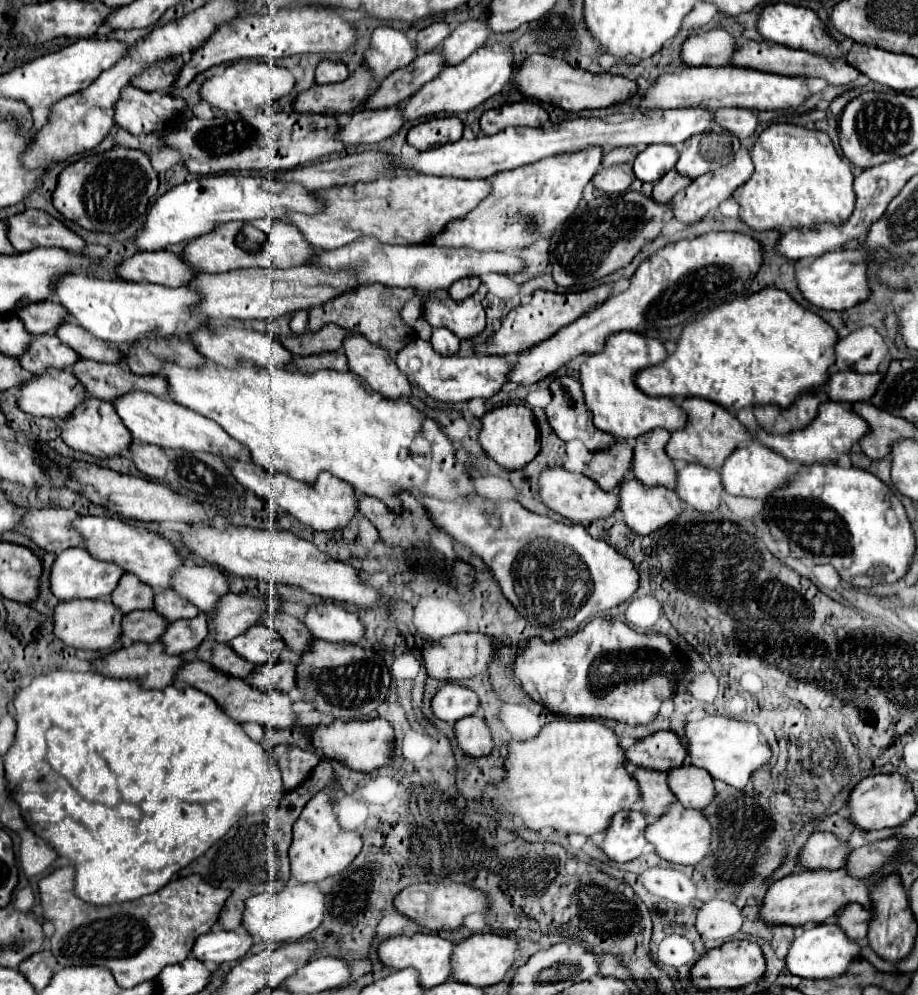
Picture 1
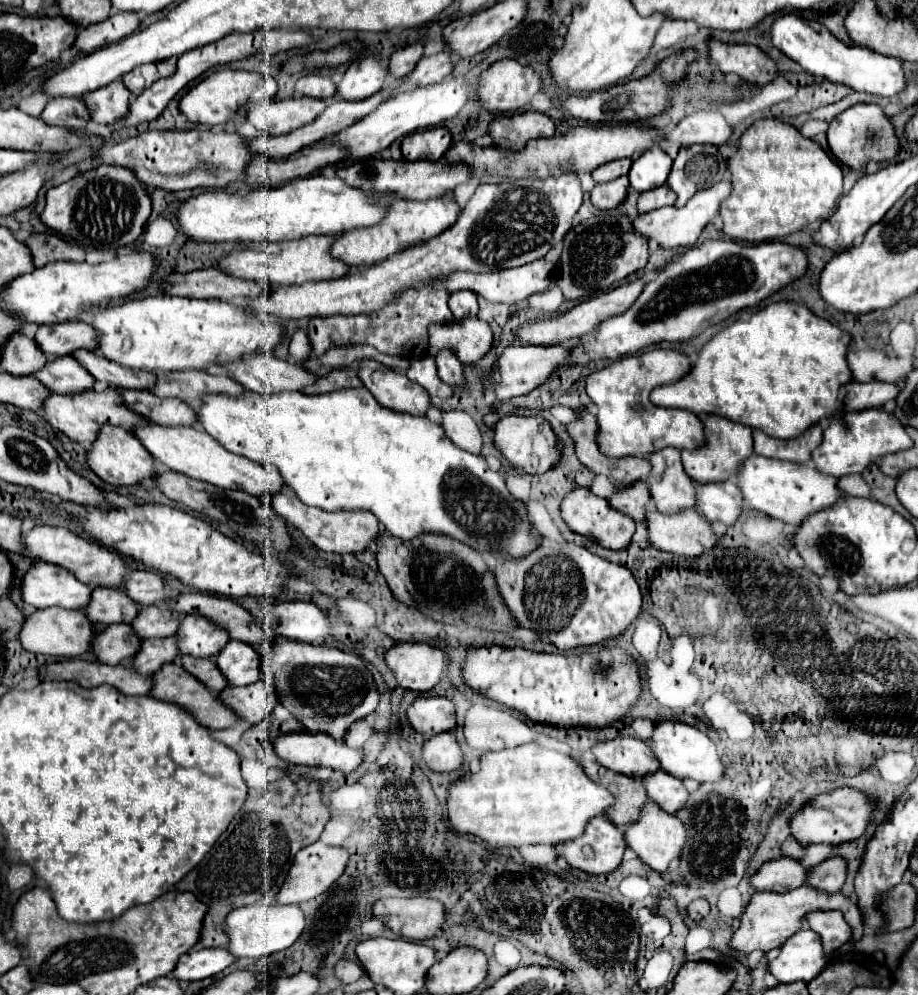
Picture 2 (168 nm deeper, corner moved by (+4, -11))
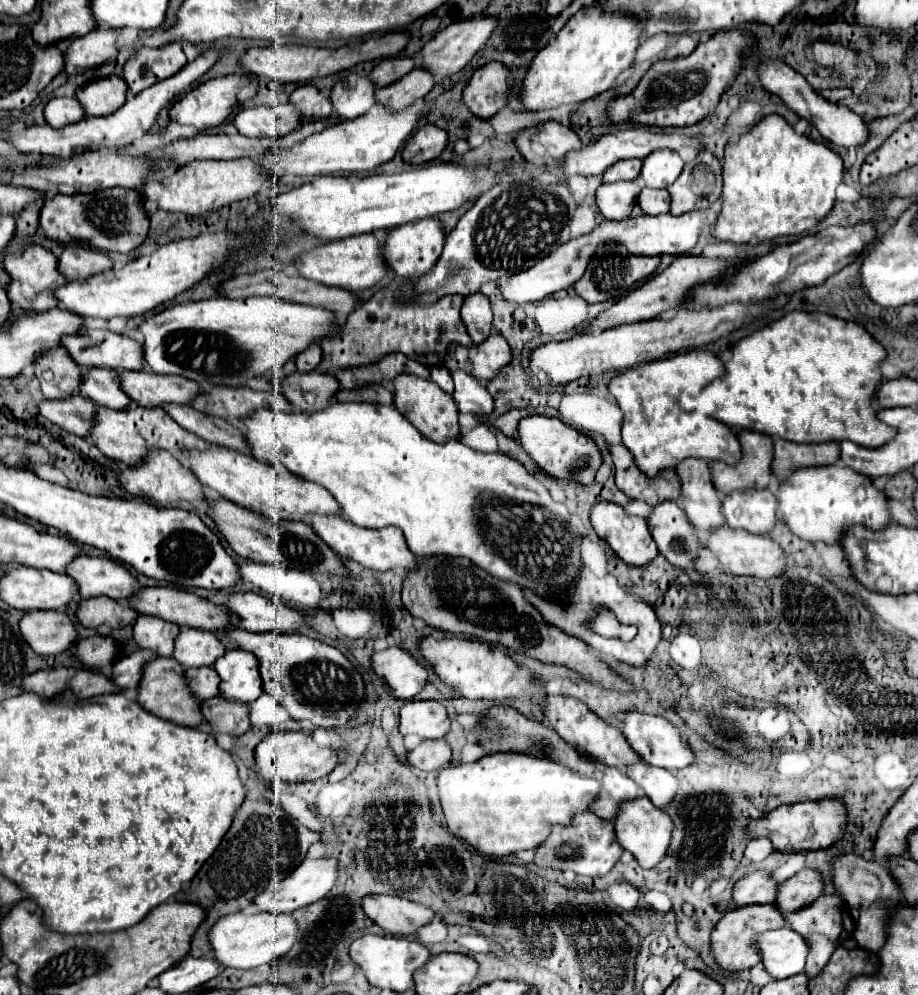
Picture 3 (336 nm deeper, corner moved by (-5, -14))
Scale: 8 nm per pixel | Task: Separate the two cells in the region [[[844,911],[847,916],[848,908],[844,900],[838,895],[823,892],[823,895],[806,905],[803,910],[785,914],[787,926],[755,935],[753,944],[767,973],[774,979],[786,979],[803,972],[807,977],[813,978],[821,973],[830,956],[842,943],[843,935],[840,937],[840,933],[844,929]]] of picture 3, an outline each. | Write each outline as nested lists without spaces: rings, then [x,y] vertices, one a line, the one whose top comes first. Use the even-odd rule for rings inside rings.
[[[823,892],[823,895],[814,899],[814,902],[806,905],[803,910],[793,911],[793,913],[784,915],[787,926],[790,926],[793,931],[802,936],[802,939],[806,940],[806,944],[809,944],[809,956],[807,956],[805,965],[807,977],[813,978],[821,973],[828,960],[830,960],[830,956],[841,945],[843,935],[840,937],[840,933],[844,929],[844,923],[842,923],[844,911],[847,916],[848,908],[844,900],[838,895],[827,895]]]
[[[790,926],[757,934],[753,944],[764,969],[774,979],[786,979],[805,972],[809,944]]]

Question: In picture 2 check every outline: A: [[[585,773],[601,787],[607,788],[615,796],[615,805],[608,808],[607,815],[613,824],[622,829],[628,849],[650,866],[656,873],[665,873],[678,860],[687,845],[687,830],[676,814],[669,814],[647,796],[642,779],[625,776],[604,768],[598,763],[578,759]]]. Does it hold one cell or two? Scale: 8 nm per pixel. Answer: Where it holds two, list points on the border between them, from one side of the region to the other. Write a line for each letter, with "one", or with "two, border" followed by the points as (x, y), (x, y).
A: two, border (649, 800), (642, 807), (639, 817), (632, 823), (629, 823), (623, 830)

